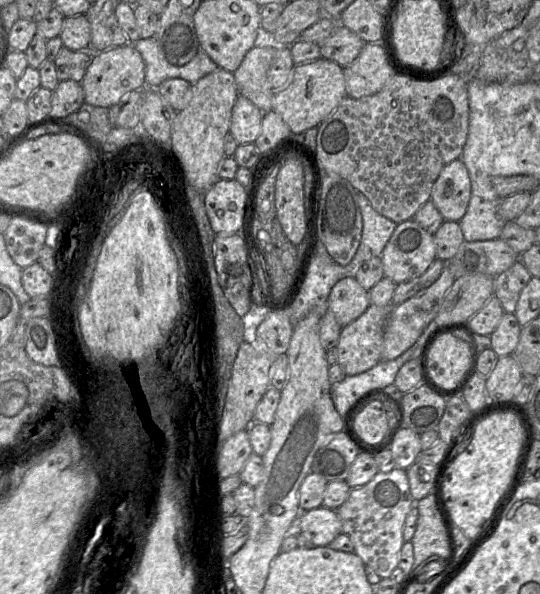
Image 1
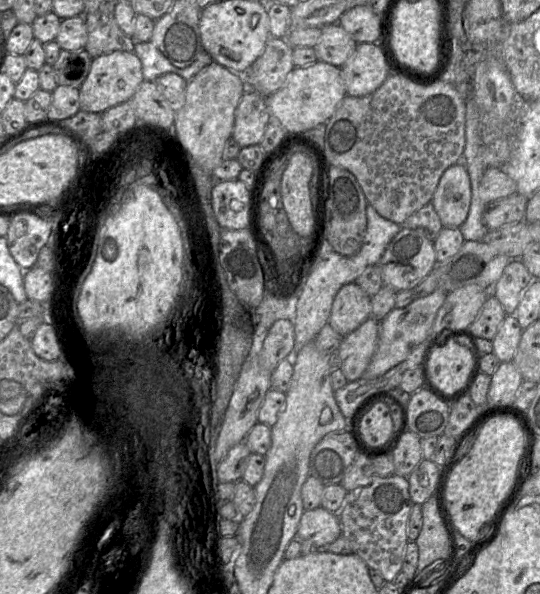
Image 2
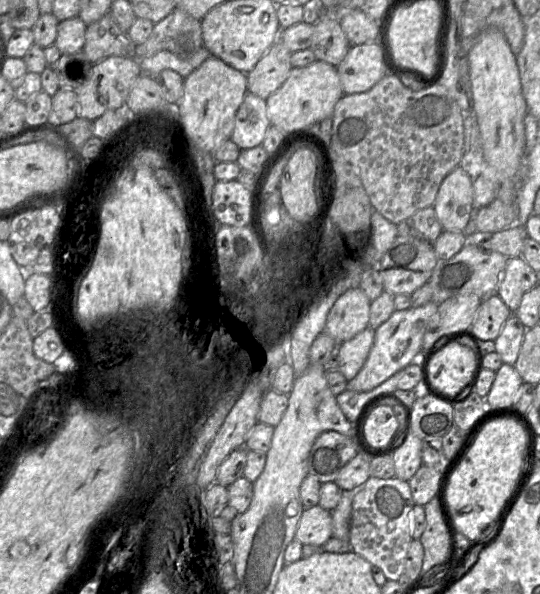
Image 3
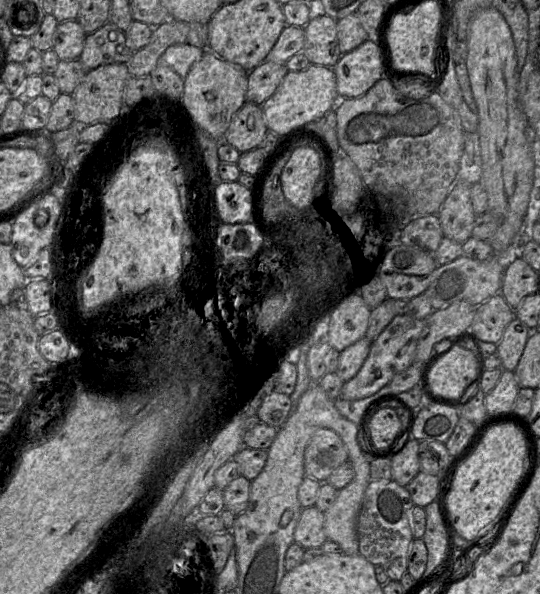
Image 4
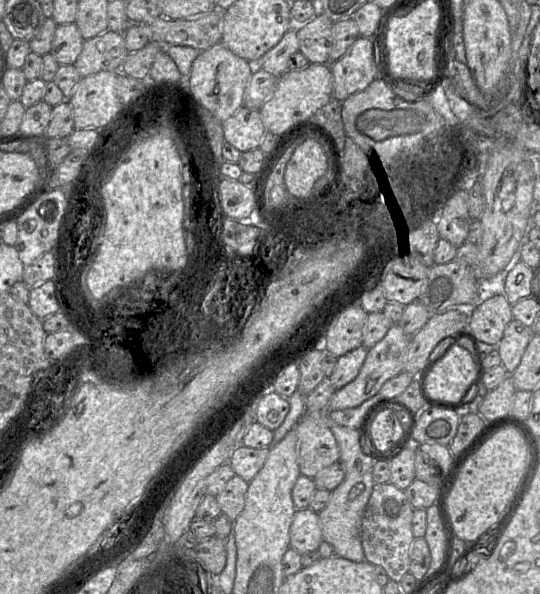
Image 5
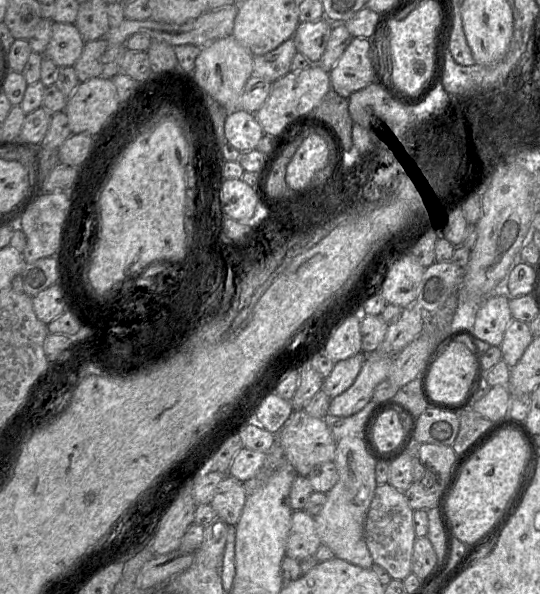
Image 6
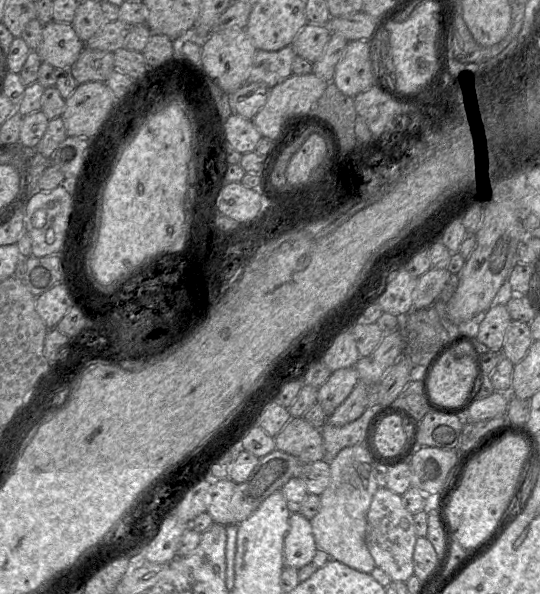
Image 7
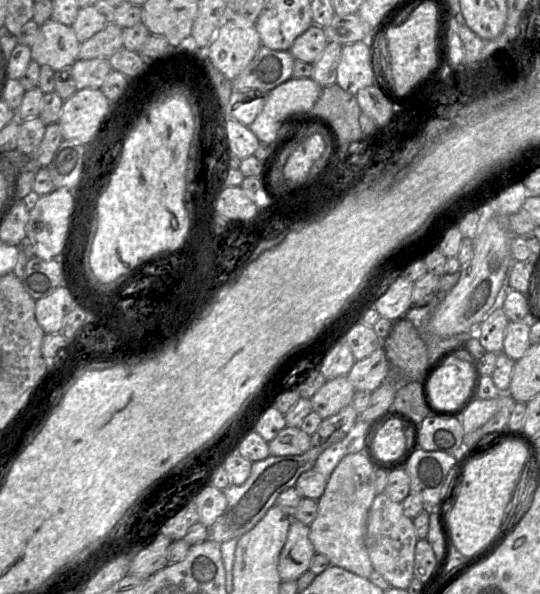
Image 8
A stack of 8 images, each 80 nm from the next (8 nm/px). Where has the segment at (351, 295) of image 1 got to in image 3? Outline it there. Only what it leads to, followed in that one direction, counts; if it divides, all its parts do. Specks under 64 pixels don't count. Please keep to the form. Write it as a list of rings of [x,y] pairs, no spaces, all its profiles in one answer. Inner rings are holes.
[[[348,289],[331,308],[324,333],[337,343],[343,343],[355,337],[369,327],[371,301],[363,290]]]

